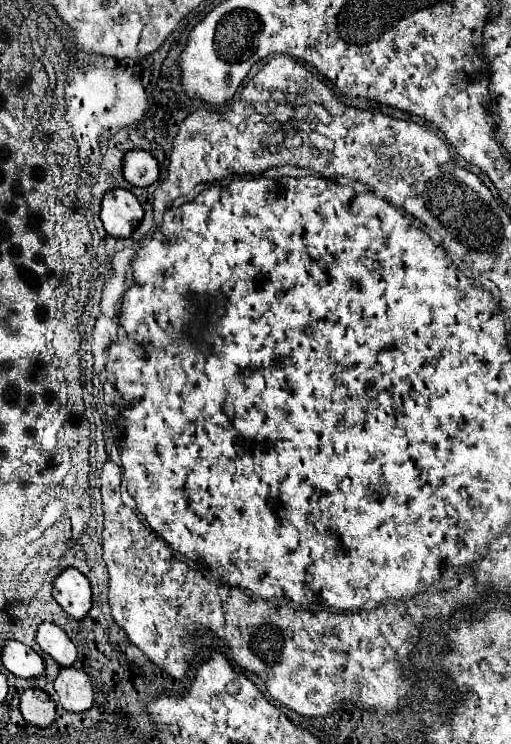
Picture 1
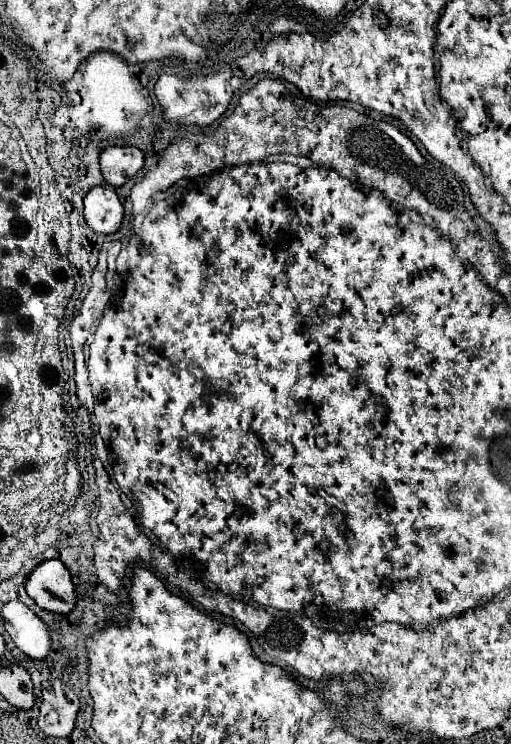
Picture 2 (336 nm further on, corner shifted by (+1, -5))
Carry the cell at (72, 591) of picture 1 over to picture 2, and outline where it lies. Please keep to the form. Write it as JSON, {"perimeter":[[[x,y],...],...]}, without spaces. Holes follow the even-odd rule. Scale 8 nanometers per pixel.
{"perimeter":[[[45,560],[25,580],[29,598],[43,610],[69,614],[75,608],[75,590],[71,576],[61,560]]]}

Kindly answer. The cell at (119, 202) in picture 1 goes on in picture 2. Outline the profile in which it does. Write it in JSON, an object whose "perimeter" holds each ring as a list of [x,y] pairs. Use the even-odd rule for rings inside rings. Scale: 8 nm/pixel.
{"perimeter":[[[95,186],[85,196],[85,222],[97,234],[117,232],[123,220],[123,204],[111,186]]]}

